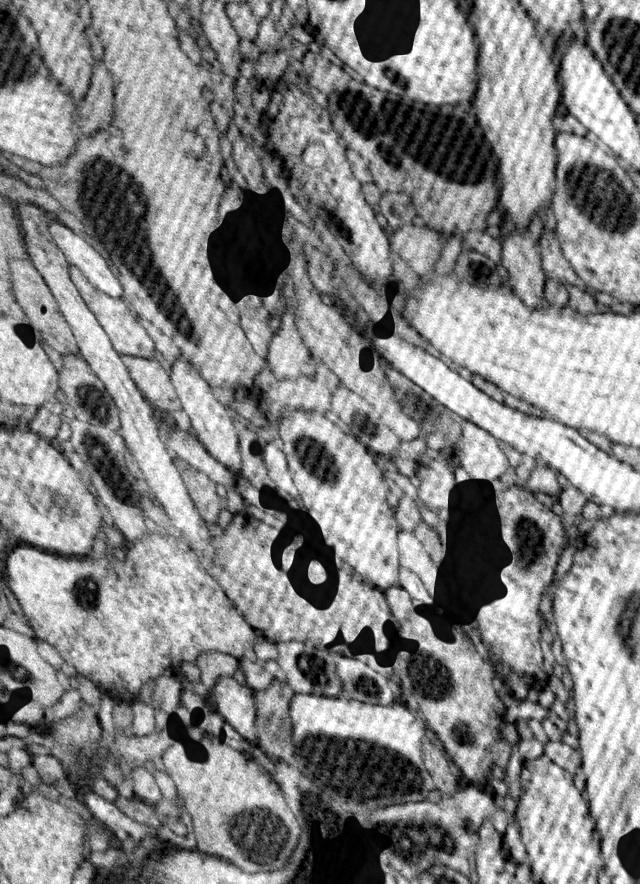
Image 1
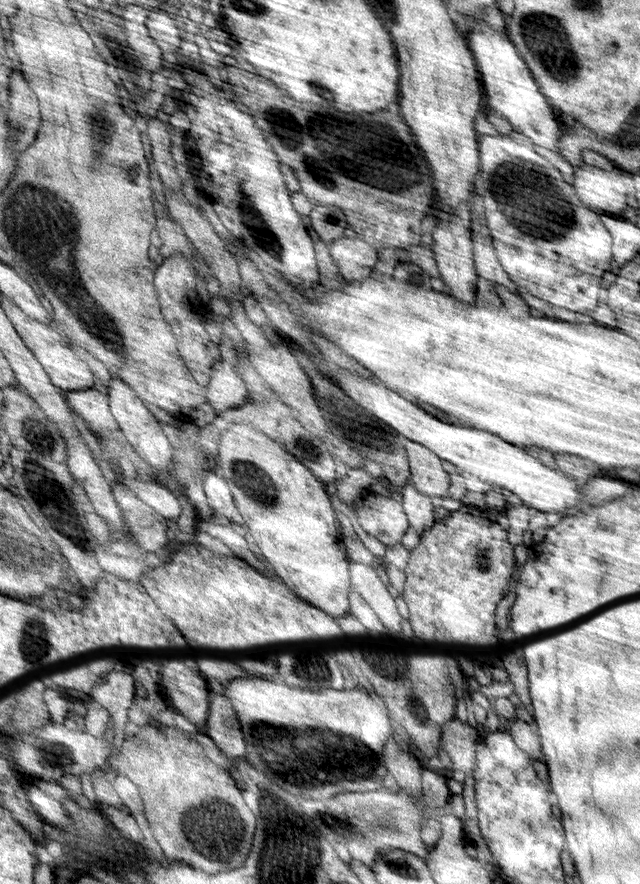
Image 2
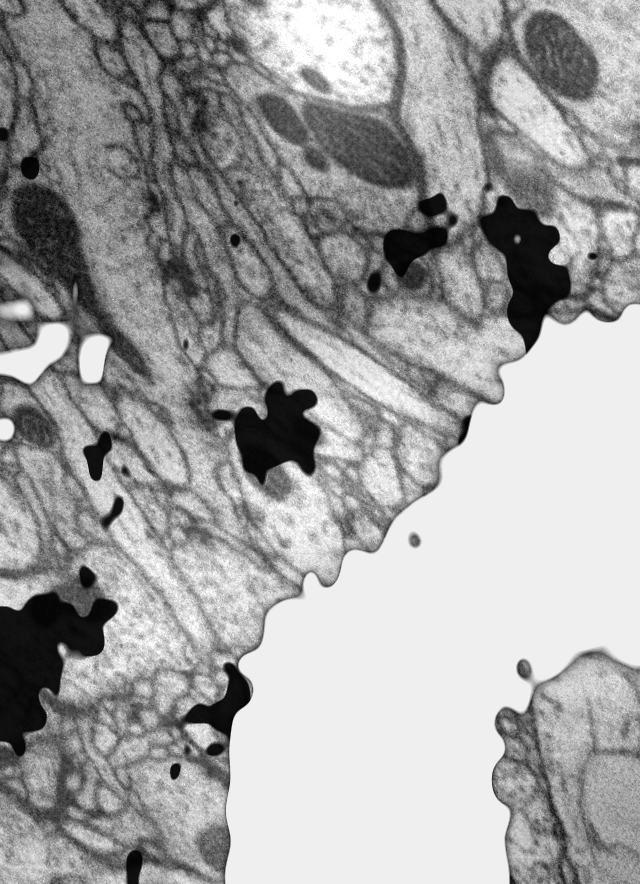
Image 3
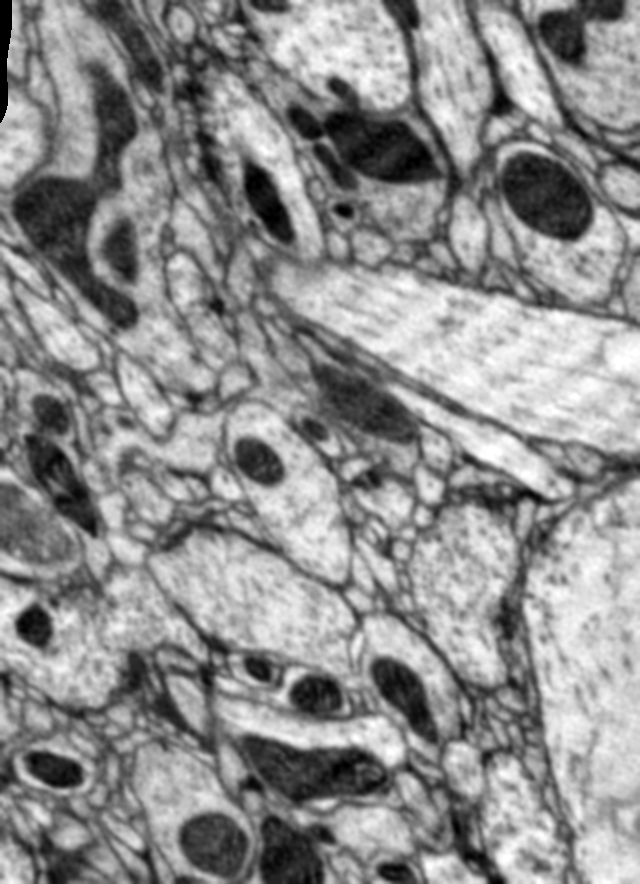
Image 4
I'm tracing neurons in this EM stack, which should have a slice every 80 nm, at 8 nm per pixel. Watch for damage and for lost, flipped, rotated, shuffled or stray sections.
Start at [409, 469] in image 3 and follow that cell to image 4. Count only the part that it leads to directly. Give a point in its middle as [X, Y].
[437, 453]

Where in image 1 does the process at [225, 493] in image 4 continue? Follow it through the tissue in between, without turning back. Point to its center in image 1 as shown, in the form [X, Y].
[279, 470]

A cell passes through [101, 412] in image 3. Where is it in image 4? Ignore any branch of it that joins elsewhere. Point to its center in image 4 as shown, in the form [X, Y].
[103, 383]

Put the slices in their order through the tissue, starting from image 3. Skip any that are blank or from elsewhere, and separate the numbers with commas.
3, 1, 2, 4

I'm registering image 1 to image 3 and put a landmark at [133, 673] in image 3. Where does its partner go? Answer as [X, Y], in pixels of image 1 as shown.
[179, 657]

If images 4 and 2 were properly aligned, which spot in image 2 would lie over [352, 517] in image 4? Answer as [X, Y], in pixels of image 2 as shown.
[346, 539]

